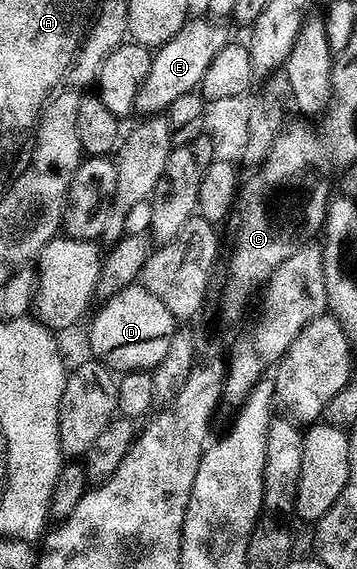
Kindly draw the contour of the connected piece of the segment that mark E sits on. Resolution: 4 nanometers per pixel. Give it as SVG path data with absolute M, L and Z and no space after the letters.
M197 16L188 19L177 38L154 53L149 78L137 98L138 111L143 112L146 109L147 114L151 116L168 113L171 106L202 87L203 80L218 54L233 40L224 23L213 22Z

